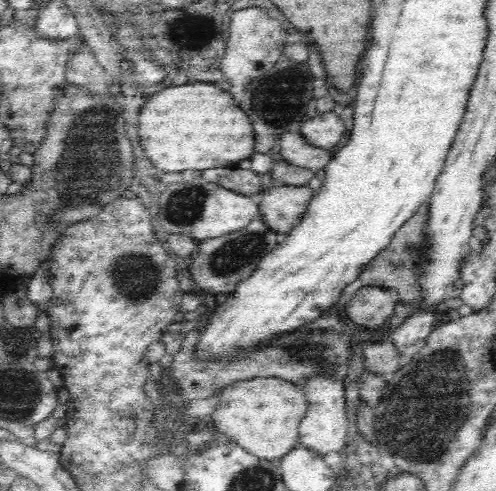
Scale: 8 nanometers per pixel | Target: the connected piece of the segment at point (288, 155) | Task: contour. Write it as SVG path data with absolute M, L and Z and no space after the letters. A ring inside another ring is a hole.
M300 131L280 134L278 146L280 146L280 154L286 162L314 172L325 168L332 157L330 151L308 144Z

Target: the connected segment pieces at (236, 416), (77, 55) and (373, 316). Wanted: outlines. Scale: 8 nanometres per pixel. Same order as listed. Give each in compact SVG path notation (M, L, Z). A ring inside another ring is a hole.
M276 377L240 380L224 388L212 415L212 429L228 440L242 444L244 451L258 459L282 459L298 446L299 426L309 404L302 385Z
M84 42L67 60L65 68L66 82L78 85L88 93L103 93L108 91L109 84L105 68L96 61L96 55L90 45Z
M363 286L346 304L346 315L350 321L371 331L382 331L396 310L394 294L382 287Z

